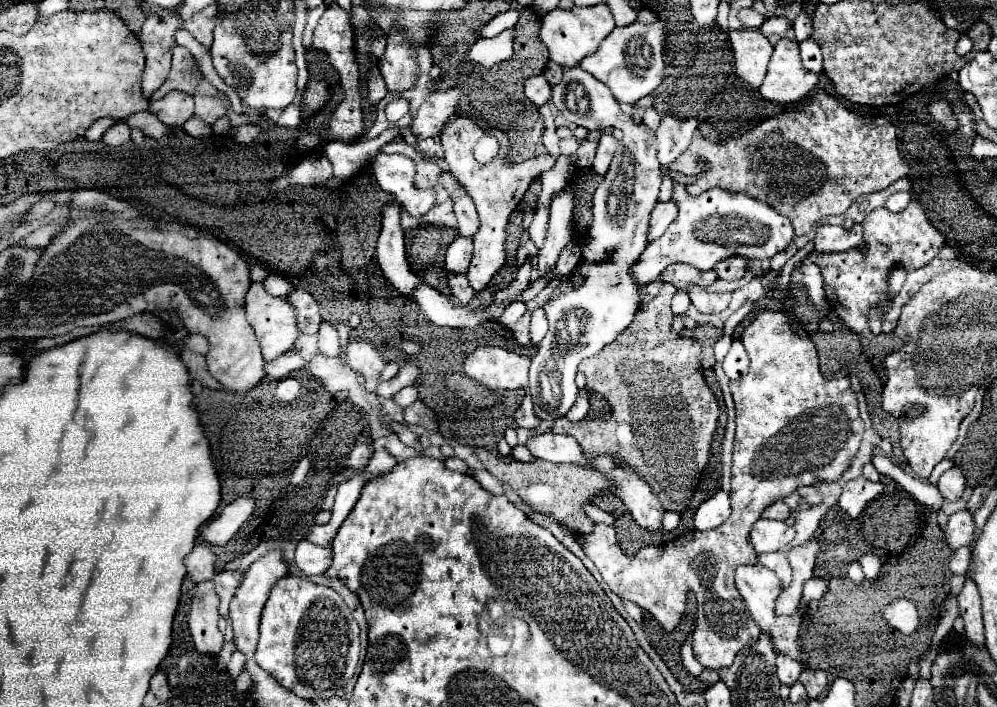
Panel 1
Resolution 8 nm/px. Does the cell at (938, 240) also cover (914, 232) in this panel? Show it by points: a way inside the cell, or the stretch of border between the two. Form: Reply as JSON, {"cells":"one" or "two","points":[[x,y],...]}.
{"cells":"one","points":[[926,238]]}

